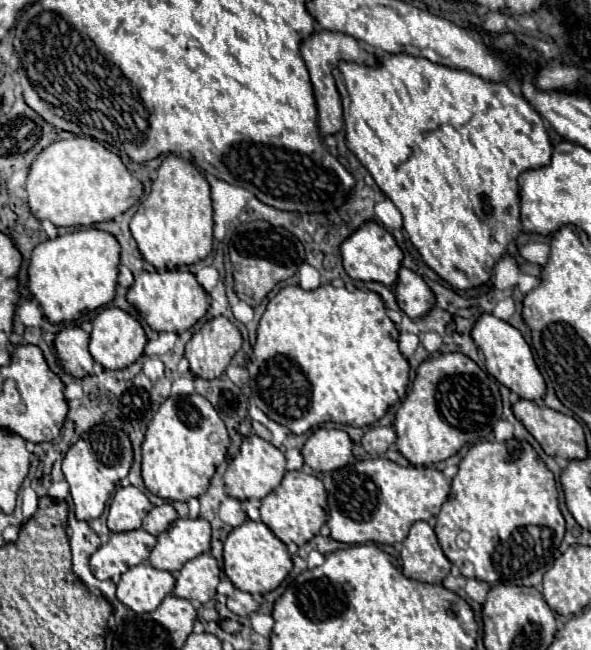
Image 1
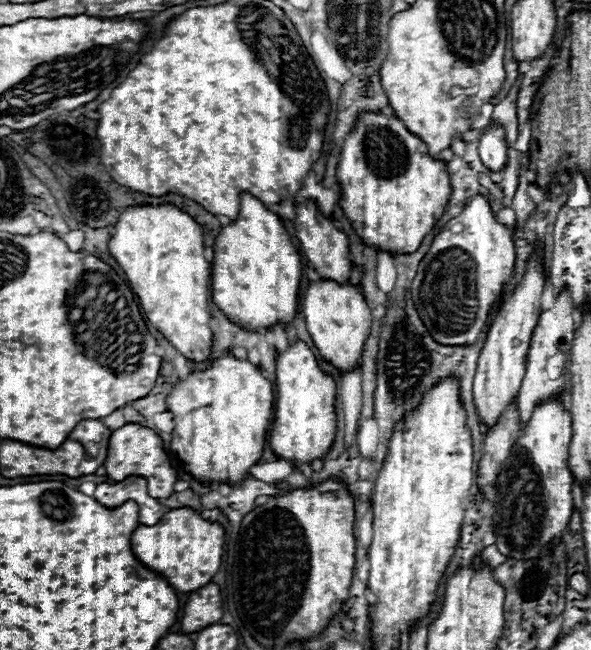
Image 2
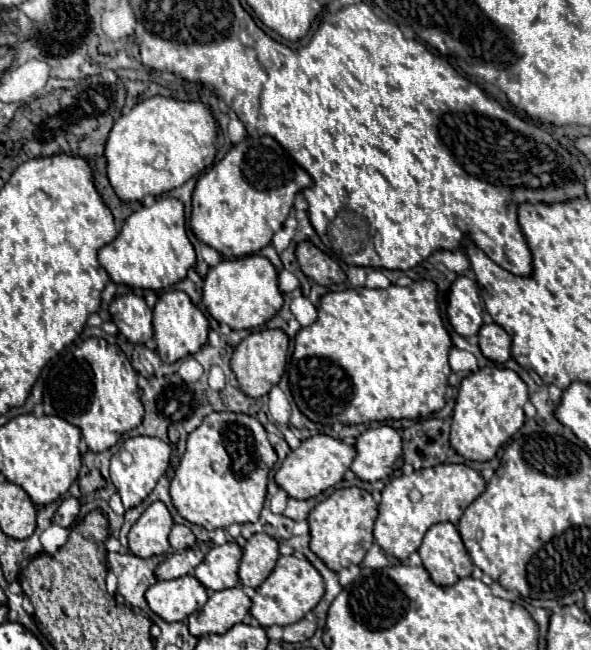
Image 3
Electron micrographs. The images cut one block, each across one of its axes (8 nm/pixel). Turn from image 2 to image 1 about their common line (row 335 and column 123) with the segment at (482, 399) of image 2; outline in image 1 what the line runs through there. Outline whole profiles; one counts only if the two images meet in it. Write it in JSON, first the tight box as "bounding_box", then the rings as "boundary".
{"bounding_box":[108,486,152,532],"boundary":[[[122,486],[116,490],[110,510],[108,510],[108,528],[112,532],[130,532],[142,526],[144,516],[152,510],[150,500],[144,492],[134,486]]]}

